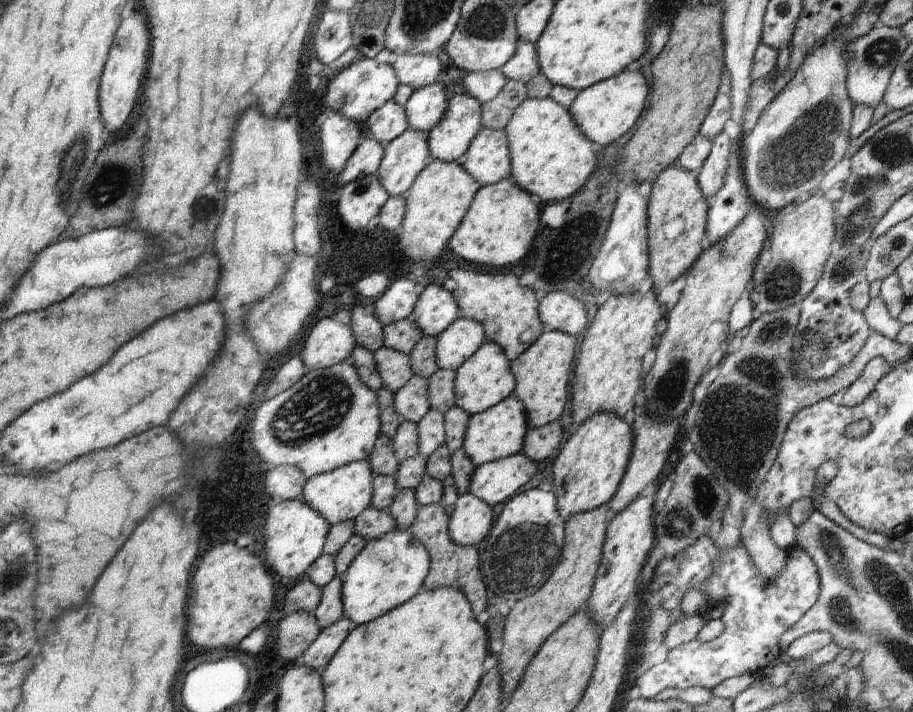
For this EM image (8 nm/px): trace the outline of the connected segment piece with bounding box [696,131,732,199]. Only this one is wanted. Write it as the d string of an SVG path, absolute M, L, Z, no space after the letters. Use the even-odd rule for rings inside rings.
M724 131L711 141L710 155L696 176L698 187L706 199L722 189L732 149L731 142Z

